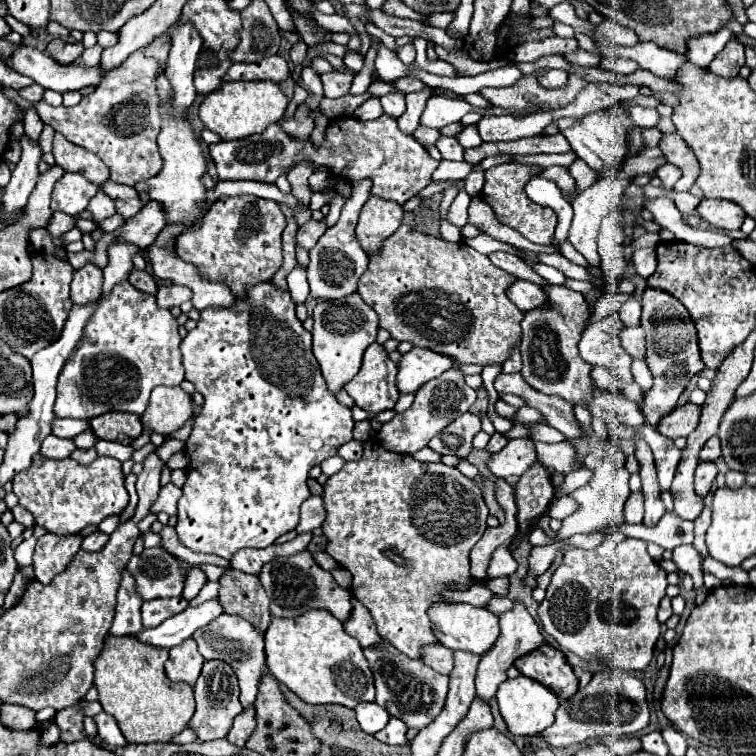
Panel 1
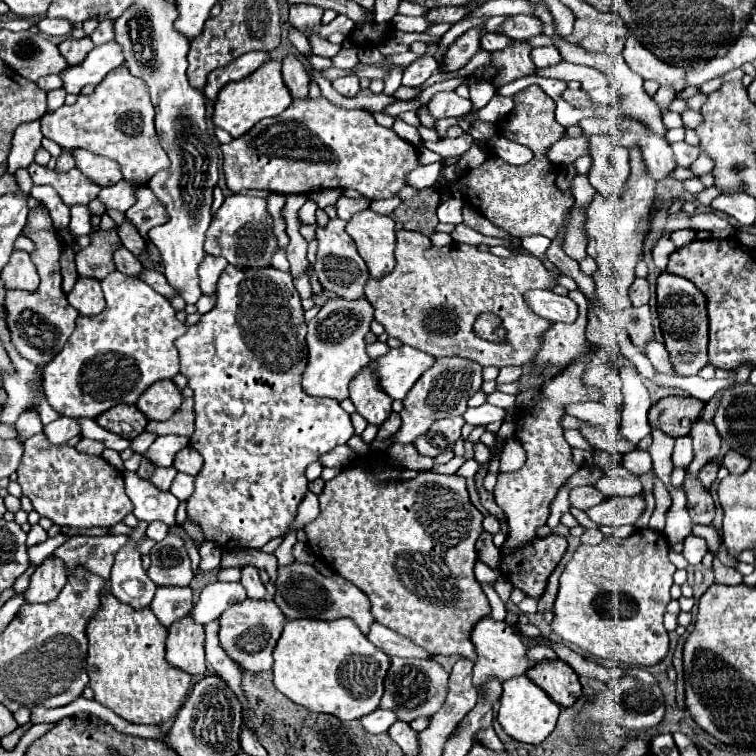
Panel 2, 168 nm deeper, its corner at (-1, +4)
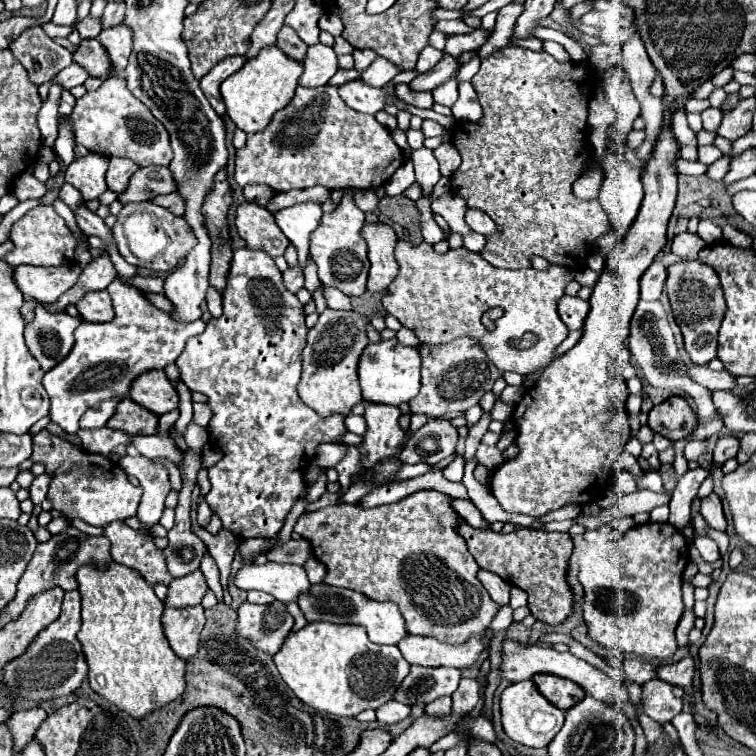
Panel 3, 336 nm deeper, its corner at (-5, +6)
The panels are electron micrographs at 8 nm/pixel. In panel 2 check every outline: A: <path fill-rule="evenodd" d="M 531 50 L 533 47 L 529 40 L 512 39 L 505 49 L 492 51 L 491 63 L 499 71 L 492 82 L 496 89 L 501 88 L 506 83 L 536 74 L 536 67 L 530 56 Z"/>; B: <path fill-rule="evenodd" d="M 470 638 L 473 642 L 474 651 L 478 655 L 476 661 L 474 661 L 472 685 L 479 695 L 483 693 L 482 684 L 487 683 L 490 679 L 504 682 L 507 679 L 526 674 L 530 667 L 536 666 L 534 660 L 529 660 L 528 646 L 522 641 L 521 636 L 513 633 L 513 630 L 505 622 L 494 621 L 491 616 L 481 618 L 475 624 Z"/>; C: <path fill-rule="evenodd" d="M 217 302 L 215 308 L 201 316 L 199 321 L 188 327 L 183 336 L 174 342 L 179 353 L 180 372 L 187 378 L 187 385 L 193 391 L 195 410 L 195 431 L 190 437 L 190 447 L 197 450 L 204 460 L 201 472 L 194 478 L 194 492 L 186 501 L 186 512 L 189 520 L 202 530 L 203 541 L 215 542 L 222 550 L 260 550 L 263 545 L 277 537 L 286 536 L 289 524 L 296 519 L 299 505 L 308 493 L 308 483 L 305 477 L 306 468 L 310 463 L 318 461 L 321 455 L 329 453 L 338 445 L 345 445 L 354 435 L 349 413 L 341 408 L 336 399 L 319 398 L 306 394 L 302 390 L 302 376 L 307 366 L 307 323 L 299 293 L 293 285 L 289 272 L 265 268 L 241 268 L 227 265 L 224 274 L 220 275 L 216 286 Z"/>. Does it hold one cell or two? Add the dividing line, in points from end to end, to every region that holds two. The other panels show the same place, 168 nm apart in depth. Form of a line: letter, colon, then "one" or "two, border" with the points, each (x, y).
A: one
B: one
C: one

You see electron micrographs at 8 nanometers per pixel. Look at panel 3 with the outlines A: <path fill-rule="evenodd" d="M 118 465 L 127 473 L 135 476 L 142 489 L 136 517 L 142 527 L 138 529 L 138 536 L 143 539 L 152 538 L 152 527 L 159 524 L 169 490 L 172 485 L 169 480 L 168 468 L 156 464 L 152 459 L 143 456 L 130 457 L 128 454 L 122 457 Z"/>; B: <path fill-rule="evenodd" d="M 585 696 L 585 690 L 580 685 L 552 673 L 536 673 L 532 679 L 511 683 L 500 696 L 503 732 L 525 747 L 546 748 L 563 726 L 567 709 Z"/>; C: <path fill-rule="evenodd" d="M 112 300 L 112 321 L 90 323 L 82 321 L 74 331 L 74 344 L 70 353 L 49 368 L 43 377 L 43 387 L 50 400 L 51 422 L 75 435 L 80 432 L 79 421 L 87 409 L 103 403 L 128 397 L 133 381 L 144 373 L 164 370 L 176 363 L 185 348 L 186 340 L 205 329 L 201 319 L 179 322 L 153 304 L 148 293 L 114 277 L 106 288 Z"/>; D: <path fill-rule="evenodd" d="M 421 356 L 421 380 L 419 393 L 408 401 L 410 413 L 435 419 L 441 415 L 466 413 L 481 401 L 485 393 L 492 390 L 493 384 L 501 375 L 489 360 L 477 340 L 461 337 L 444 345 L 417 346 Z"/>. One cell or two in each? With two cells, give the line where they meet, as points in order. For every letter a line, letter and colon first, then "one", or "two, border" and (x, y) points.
A: one
B: two, border (532, 679), (536, 688), (550, 702), (566, 711)
C: one
D: one

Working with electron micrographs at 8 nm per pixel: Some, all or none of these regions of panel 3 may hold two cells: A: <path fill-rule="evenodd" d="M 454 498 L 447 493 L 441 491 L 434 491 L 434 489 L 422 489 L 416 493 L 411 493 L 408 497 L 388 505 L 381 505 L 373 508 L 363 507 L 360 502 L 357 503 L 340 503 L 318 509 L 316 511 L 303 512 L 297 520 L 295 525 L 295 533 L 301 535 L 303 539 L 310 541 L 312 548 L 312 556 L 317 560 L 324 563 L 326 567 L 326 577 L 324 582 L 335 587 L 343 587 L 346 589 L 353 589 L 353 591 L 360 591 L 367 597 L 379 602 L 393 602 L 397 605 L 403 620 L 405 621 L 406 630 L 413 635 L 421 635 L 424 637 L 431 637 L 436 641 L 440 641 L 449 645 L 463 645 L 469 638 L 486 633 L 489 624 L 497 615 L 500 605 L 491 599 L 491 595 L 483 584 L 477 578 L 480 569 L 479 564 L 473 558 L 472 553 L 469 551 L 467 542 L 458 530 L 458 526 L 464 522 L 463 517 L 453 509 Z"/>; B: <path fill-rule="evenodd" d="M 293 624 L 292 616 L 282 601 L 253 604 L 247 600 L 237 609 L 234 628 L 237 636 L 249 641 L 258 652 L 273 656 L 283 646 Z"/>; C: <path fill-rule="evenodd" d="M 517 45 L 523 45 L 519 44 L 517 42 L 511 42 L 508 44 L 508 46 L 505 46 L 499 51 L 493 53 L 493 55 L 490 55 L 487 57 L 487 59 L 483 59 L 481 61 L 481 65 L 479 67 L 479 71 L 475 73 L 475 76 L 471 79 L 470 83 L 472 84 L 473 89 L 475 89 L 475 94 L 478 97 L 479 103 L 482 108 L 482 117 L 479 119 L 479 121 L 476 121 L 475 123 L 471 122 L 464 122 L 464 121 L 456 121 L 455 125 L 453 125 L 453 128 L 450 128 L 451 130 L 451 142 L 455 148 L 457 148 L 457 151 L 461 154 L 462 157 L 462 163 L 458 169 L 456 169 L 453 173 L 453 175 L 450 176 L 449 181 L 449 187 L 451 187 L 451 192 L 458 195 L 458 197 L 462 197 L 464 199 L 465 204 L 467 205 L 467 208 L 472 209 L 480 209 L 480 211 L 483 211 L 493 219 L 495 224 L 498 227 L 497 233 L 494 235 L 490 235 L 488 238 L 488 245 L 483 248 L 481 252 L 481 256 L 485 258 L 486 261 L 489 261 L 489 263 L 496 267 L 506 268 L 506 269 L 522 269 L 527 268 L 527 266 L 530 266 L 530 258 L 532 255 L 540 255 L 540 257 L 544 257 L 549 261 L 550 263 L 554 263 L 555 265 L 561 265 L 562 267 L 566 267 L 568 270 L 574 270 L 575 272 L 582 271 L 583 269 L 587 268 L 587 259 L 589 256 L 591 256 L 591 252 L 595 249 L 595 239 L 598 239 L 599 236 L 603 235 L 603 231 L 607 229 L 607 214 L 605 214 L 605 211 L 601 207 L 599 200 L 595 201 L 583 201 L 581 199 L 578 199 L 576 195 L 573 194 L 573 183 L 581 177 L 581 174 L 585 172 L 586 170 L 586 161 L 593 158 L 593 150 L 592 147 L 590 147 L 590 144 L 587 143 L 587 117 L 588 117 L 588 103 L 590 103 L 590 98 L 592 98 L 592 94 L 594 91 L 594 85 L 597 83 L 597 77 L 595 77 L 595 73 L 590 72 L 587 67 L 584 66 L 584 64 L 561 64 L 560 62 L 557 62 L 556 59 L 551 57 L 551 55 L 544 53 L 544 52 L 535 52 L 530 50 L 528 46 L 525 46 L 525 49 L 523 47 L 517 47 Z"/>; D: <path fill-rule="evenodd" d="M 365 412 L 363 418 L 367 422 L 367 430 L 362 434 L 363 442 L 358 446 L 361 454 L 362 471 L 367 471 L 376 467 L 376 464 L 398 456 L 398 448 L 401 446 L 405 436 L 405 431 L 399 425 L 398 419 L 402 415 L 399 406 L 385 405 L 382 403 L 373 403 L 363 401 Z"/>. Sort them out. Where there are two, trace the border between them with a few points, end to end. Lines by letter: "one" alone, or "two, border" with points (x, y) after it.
A: one
B: one
C: one
D: one

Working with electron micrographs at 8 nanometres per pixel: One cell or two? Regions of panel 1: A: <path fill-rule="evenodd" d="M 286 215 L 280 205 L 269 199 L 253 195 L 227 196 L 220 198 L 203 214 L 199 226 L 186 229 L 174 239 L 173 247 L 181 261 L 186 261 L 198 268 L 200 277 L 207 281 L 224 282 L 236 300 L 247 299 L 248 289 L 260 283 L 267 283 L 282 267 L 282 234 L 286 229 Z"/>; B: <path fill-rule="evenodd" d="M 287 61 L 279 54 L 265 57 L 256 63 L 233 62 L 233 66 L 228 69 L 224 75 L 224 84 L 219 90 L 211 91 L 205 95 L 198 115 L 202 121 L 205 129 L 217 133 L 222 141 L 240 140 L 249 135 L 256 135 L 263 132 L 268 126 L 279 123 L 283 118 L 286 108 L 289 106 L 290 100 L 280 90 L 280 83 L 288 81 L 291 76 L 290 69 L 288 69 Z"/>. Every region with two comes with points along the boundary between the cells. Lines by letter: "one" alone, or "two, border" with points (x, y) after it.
A: one
B: two, border (225, 82), (230, 80), (270, 80), (279, 85)

